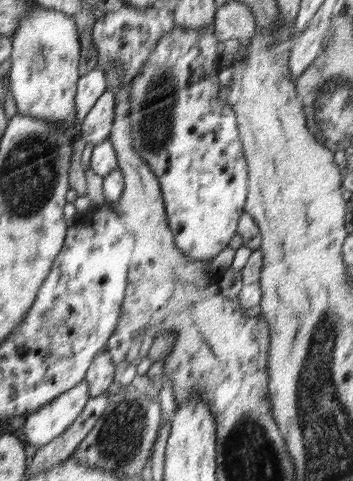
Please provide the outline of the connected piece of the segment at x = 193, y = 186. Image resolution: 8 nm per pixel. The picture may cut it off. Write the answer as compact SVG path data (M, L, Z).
M213 23L190 30L174 26L161 36L130 84L130 127L134 151L150 164L150 170L159 180L175 245L184 256L202 262L212 261L229 246L229 240L237 233L248 186L247 162L237 130L236 114L218 98L218 42Z

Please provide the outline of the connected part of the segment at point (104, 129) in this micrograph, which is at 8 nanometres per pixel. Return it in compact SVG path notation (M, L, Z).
M107 89L82 122L80 132L84 140L92 145L98 145L110 137L114 123L114 106L116 106L114 92Z

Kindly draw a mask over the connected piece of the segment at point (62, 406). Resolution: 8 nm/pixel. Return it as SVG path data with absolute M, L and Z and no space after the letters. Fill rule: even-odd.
M81 382L37 412L29 414L23 428L27 445L40 448L60 437L77 420L91 396L88 383Z

